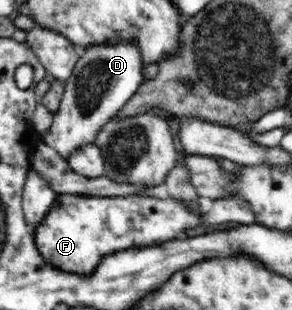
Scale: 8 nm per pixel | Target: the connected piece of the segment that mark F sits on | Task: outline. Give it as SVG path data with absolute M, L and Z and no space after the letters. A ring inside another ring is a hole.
M76 194L58 195L50 212L36 226L33 238L41 256L56 269L72 272L79 276L90 276L102 260L109 254L129 248L149 247L165 243L182 236L183 231L202 225L203 216L195 214L182 201L160 200L145 195L128 197L77 196Z

